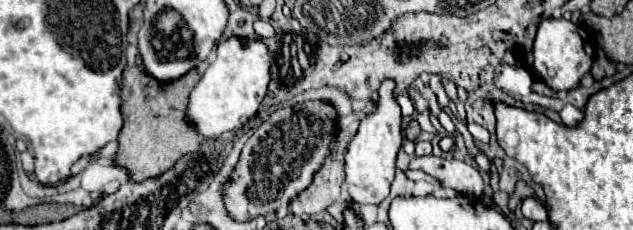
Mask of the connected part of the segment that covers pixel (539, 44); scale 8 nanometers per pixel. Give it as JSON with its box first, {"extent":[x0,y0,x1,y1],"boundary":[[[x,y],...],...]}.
{"extent":[533,17,593,91],"boundary":[[[559,17],[559,19],[545,19],[541,21],[537,35],[535,35],[535,43],[533,43],[533,67],[537,71],[539,77],[543,77],[543,81],[555,89],[555,91],[569,91],[573,87],[579,85],[581,77],[591,69],[593,63],[593,41],[589,37],[589,33],[575,25],[573,21]]]}

